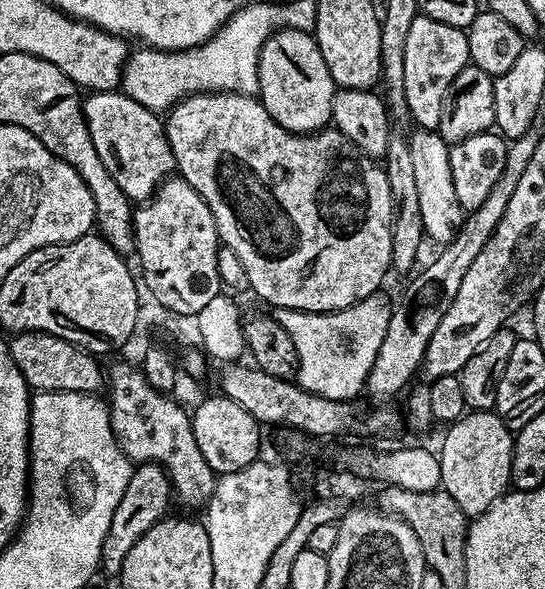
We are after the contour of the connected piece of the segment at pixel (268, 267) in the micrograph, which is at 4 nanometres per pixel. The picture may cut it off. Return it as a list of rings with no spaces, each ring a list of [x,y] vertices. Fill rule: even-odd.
[[[198,92],[178,101],[164,116],[166,137],[172,146],[174,167],[177,175],[204,198],[212,218],[216,222],[218,239],[225,247],[240,258],[244,274],[248,274],[249,291],[255,292],[271,309],[291,308],[297,312],[342,312],[356,302],[375,295],[392,265],[392,222],[394,221],[394,203],[392,190],[388,190],[386,169],[373,156],[365,156],[354,143],[333,126],[327,126],[309,134],[290,132],[263,106],[258,96],[245,96],[235,92]]]

